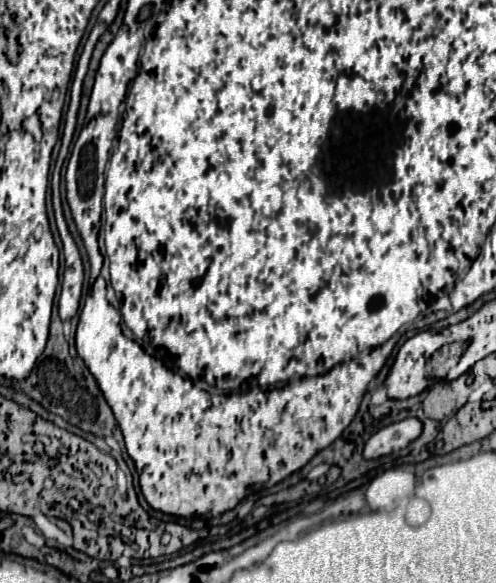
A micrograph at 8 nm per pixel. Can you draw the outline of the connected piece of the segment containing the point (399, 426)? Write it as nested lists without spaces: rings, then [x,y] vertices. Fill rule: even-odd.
[[[405,418],[401,422],[381,428],[367,440],[365,458],[371,460],[371,458],[379,458],[405,448],[409,442],[413,442],[421,434],[421,426],[423,424],[419,422],[419,418]]]

